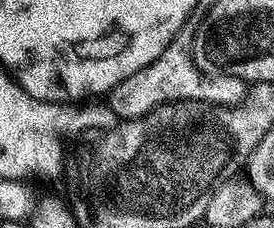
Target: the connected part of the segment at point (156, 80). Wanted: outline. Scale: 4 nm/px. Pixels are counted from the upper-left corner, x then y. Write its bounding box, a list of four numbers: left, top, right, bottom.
[108,23,247,120]

